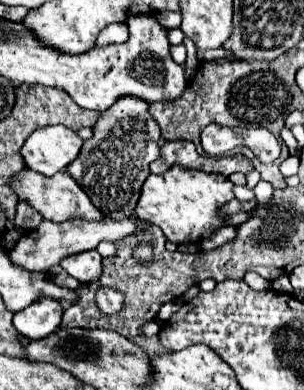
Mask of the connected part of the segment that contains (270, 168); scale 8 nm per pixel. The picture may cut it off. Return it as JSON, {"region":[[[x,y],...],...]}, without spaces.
{"region":[[[277,159],[275,163],[261,165],[259,171],[261,171],[261,179],[269,181],[275,189],[285,189],[287,185],[285,185],[285,179],[283,179],[283,175],[281,175],[281,171],[279,171],[279,165],[281,165],[281,161]]]}

